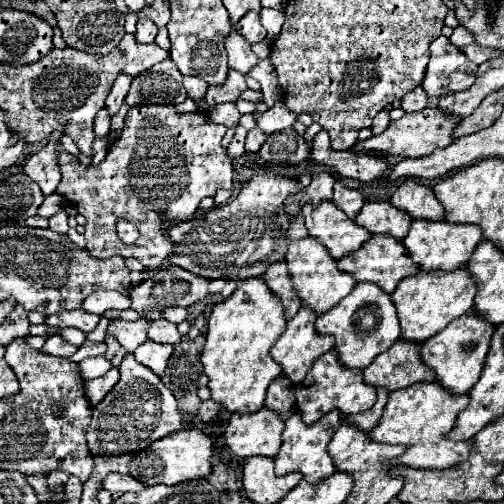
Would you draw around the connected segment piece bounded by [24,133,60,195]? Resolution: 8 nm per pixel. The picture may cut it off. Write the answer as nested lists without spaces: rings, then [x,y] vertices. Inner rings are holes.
[[[54,133],[44,149],[34,153],[26,163],[24,163],[24,175],[28,175],[38,187],[42,189],[44,195],[50,195],[56,191],[56,185],[60,183],[60,169],[58,169],[58,157],[54,149],[58,133]]]

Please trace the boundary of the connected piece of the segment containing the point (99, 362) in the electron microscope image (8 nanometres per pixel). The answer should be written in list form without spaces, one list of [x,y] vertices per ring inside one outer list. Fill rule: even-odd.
[[[98,355],[98,357],[88,357],[88,359],[84,359],[84,361],[78,363],[78,369],[80,369],[80,373],[82,373],[84,379],[96,379],[96,377],[104,375],[110,367],[112,367],[112,365],[110,365],[102,355]]]

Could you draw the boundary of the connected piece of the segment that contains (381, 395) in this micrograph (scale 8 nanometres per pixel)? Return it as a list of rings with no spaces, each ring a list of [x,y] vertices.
[[[378,389],[378,401],[376,401],[376,405],[374,405],[372,409],[364,411],[364,413],[350,415],[350,417],[348,417],[348,421],[356,423],[356,425],[358,425],[360,429],[364,429],[364,431],[374,429],[374,427],[376,427],[376,423],[378,423],[378,421],[380,421],[380,417],[382,417],[382,409],[386,407],[386,401],[388,401],[388,391],[386,391],[386,389]]]

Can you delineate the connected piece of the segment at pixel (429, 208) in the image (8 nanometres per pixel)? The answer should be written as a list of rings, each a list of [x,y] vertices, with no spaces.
[[[414,179],[402,181],[402,185],[394,191],[390,203],[402,211],[408,211],[414,219],[440,221],[446,213],[440,201],[436,199],[432,187],[416,183]]]

